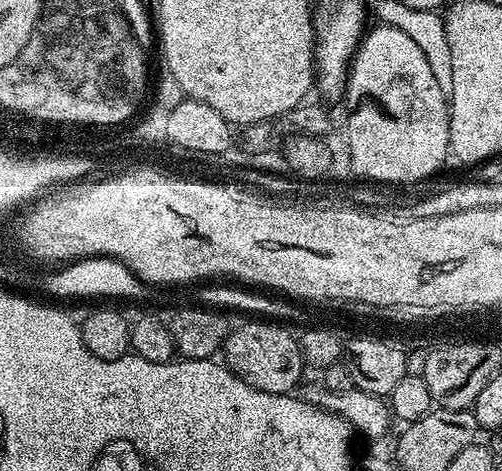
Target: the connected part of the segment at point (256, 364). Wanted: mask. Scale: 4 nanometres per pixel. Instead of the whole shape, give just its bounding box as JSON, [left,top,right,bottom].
[222,322,306,396]

